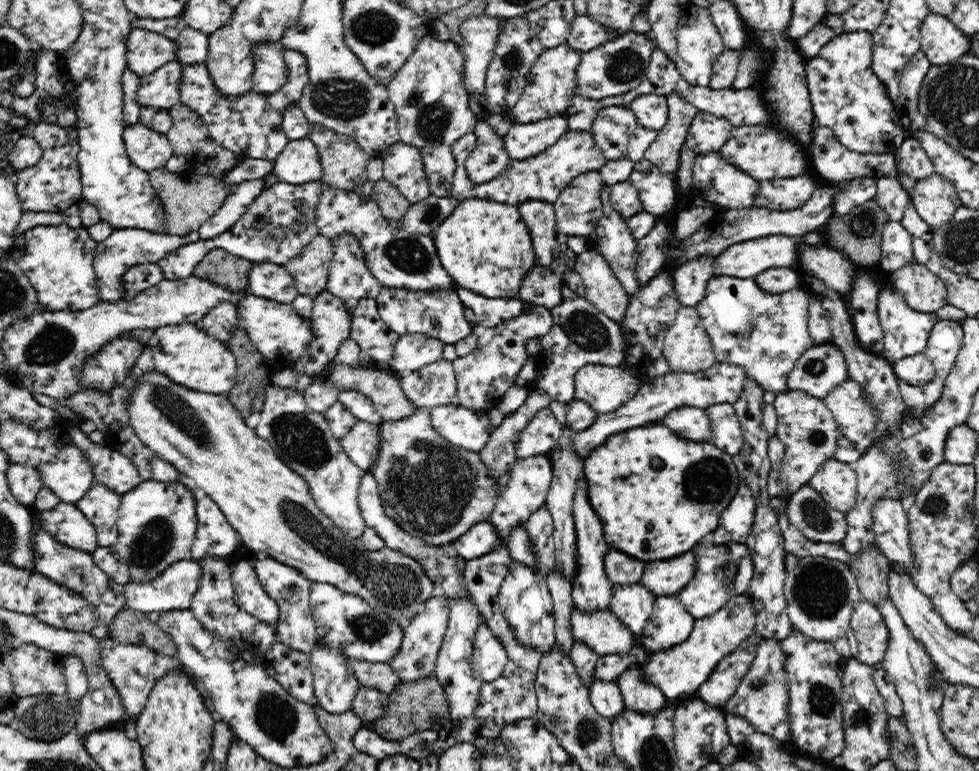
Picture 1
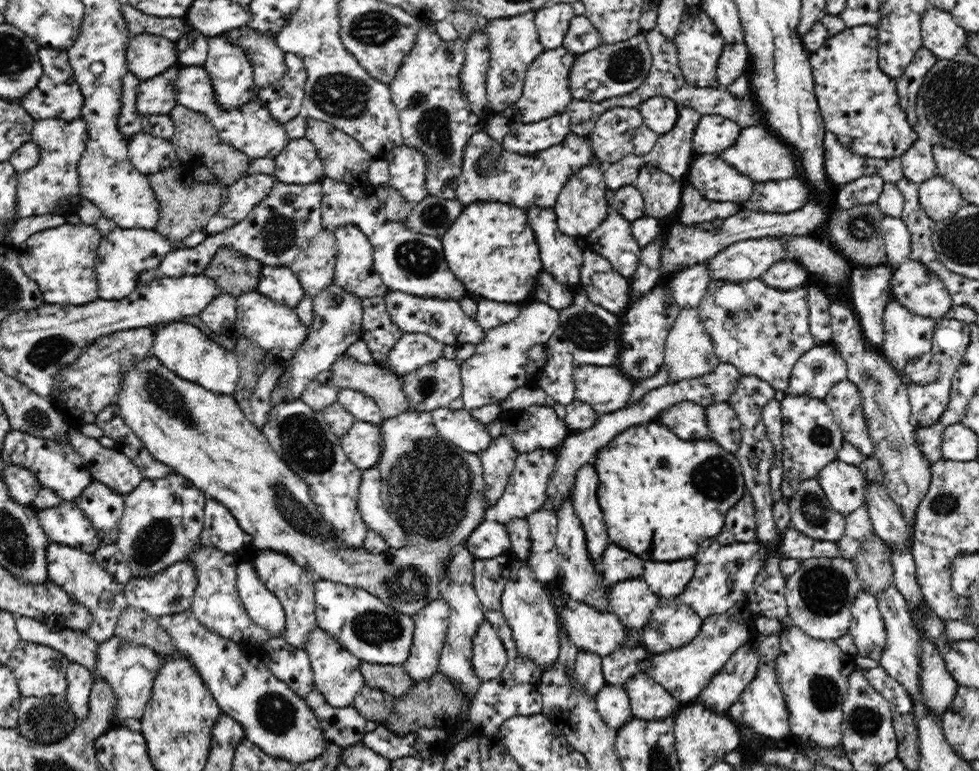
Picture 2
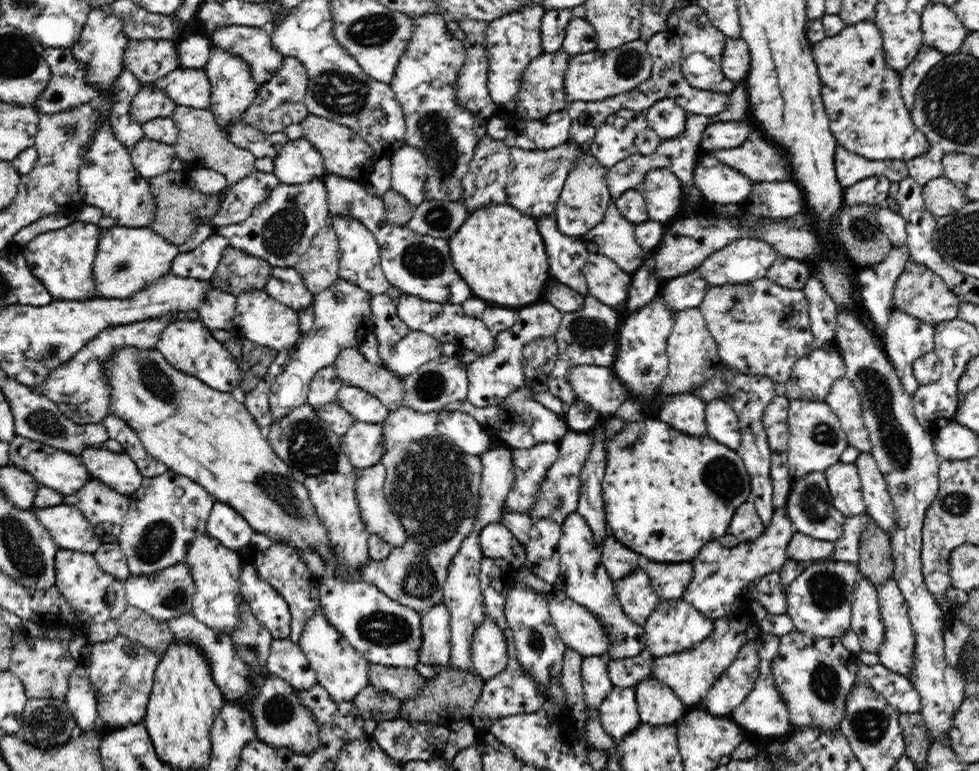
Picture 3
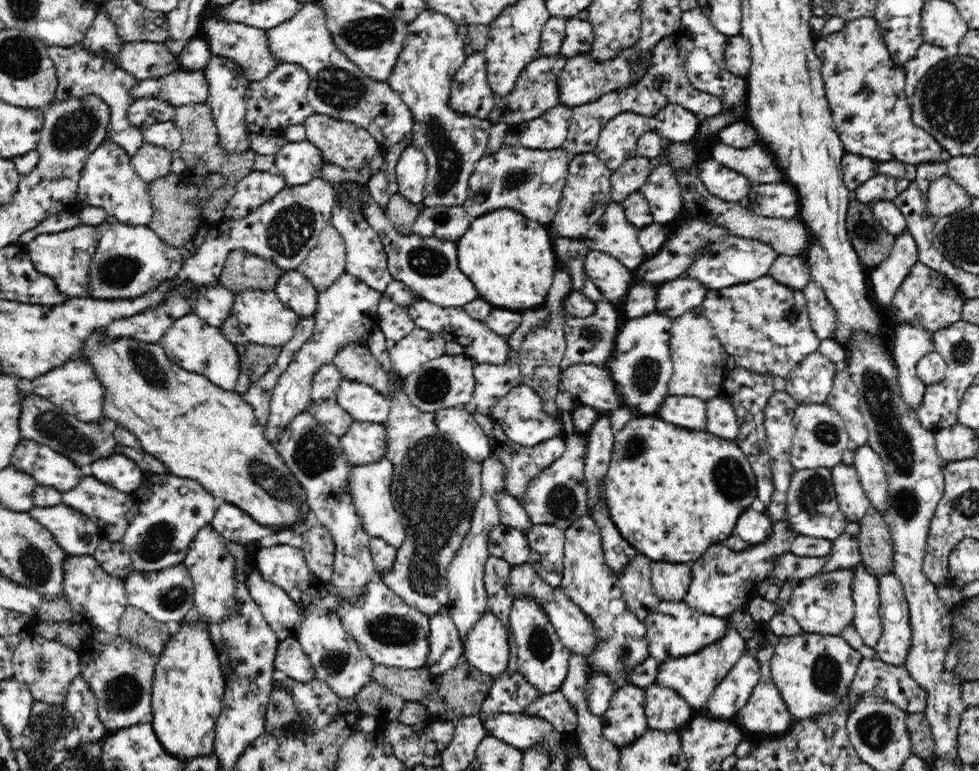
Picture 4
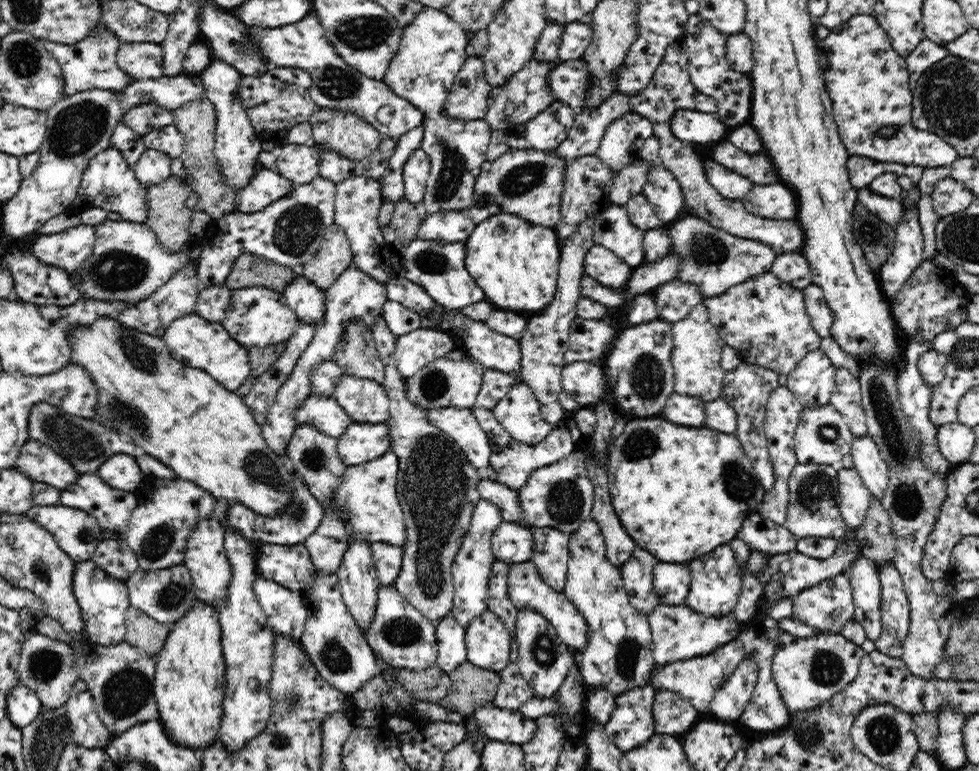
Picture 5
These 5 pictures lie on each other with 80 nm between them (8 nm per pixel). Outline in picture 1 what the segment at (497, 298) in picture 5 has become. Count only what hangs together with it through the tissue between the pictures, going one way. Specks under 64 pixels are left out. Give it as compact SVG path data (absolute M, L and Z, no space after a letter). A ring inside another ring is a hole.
M477 198L462 200L430 236L442 267L455 284L486 298L518 297L522 278L536 263L530 231L516 205Z

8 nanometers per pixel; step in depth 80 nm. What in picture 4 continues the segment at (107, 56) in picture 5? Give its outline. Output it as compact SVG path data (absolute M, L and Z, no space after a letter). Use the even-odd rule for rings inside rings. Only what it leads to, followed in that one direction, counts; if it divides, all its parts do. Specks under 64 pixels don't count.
M80 43L62 48L59 46L47 47L48 57L53 61L58 86L54 92L54 98L48 102L47 106L61 103L66 99L77 99L88 95L98 95L110 109L110 122L106 126L106 136L109 140L121 146L130 156L136 154L136 150L145 142L143 131L136 128L127 117L129 106L134 102L131 97L132 87L137 83L137 79L129 72L105 62L96 54L89 54L82 49Z

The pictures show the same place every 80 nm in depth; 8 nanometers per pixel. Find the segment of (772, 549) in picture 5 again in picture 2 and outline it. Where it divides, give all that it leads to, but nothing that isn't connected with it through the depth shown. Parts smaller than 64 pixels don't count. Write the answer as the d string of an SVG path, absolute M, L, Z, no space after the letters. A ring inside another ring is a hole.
M748 492L742 494L742 498L726 512L723 530L730 532L735 541L751 542L755 540L756 519L755 504Z

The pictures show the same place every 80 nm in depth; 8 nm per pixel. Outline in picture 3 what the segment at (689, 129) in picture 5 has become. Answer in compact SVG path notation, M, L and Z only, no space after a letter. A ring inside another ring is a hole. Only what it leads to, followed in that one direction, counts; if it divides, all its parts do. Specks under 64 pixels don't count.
M660 98L646 110L647 126L657 132L661 139L678 136L684 132L686 112L670 98Z

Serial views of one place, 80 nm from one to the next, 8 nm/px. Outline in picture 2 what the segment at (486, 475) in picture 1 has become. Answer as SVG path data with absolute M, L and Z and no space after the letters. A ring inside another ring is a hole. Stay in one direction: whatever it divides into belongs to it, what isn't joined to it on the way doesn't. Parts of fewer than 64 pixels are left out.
M149 354L141 361L138 361L134 365L134 368L130 369L123 376L122 384L119 388L117 404L120 417L125 420L126 425L136 434L136 437L141 440L144 447L152 456L154 456L155 460L168 465L168 467L172 468L177 475L181 475L195 487L198 487L207 497L217 500L220 504L224 505L232 515L234 515L234 519L236 519L236 523L238 523L238 526L240 526L243 533L252 537L249 548L253 553L259 553L263 549L278 552L290 557L290 559L294 559L294 561L298 562L298 565L304 560L302 567L314 571L319 579L338 581L338 583L344 584L346 587L368 591L368 593L372 593L374 597L380 599L382 603L388 605L390 609L394 609L400 613L406 613L406 615L410 615L411 617L420 611L421 608L424 608L426 604L439 598L438 582L441 581L440 576L442 576L442 573L440 573L440 570L442 570L442 566L444 566L444 560L448 560L449 557L452 557L456 549L459 546L462 546L475 528L484 521L484 510L487 508L487 502L485 501L487 486L486 481L484 481L484 470L479 455L474 452L462 450L456 446L456 444L441 438L433 424L431 414L427 411L411 412L409 410L409 412L404 412L404 414L400 414L400 416L396 416L396 418L383 420L380 424L383 444L380 459L375 466L380 472L382 480L380 496L383 502L387 505L391 516L396 517L401 523L403 530L409 534L409 544L408 546L404 546L404 548L394 549L390 547L385 552L372 554L364 546L360 549L352 549L352 547L348 547L348 545L340 539L340 535L338 535L338 533L334 531L334 527L323 518L316 503L312 500L307 483L302 480L302 478L298 477L286 465L286 462L274 452L261 430L246 420L243 406L239 405L232 395L210 392L198 384L182 380L182 378L176 376L174 372L162 365L156 357Z

